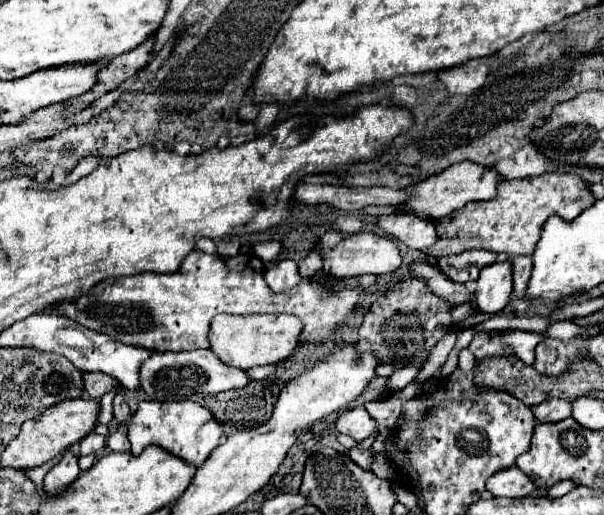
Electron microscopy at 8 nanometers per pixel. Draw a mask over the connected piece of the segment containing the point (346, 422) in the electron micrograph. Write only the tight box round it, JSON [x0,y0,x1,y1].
[336,407,376,441]

